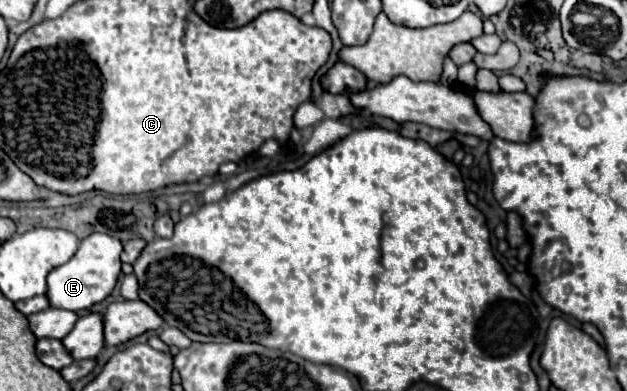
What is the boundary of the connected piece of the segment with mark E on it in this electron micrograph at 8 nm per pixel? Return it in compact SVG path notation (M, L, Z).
M91 234L85 240L81 240L79 250L75 256L65 262L59 268L53 268L47 276L47 298L53 308L61 310L71 310L71 312L81 312L89 310L93 304L103 302L111 290L117 284L117 276L121 272L121 256L123 244L117 238L111 238L109 234Z

